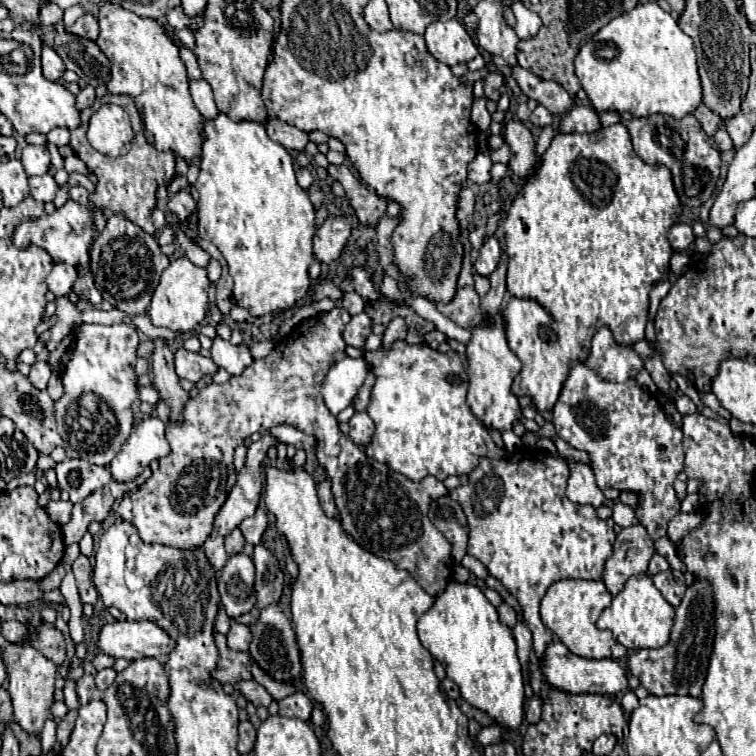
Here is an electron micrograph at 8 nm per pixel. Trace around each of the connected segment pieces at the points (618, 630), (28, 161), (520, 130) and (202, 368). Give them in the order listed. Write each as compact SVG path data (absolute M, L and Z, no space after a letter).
M637 574L637 576L631 576L627 580L625 588L601 612L601 616L597 620L597 626L601 630L611 630L613 638L629 650L661 648L669 640L669 632L673 628L673 618L675 618L673 606L651 584L651 576L649 574Z
M25 146L21 152L21 162L29 176L43 176L51 166L49 150L45 146Z
M509 120L505 124L505 142L511 146L511 150L515 154L509 164L511 170L521 178L529 176L539 162L539 158L535 156L535 140L533 140L531 132L525 128L523 122Z
M185 348L175 352L175 368L179 378L187 378L191 382L201 380L203 376L213 376L219 370L211 358L205 358L199 352L187 352Z

